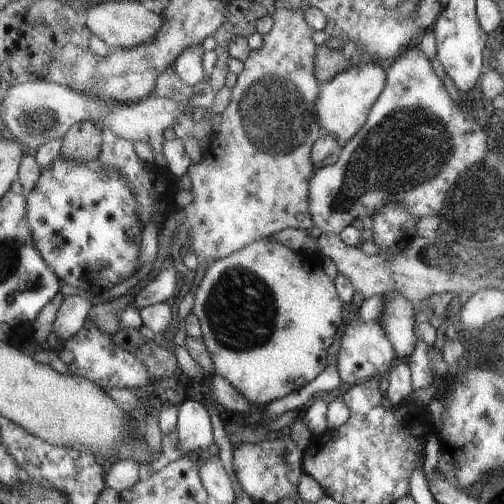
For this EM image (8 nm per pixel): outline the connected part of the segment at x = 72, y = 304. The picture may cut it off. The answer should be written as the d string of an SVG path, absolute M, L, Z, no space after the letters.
M78 295L66 297L57 312L51 332L65 343L73 338L87 322L87 316L96 302Z

